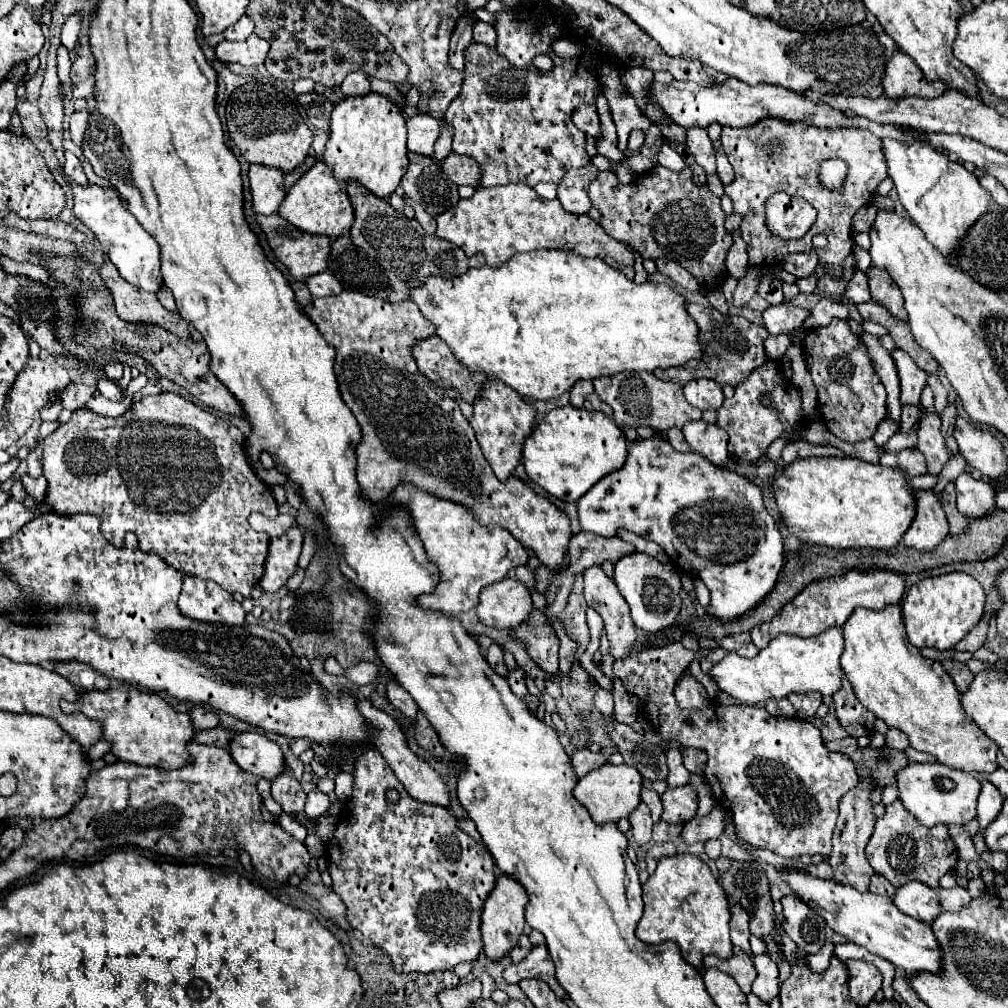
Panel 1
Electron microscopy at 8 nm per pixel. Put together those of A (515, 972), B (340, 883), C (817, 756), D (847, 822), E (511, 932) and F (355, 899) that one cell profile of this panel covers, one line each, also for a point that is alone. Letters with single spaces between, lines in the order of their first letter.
A
B F
C
D
E

